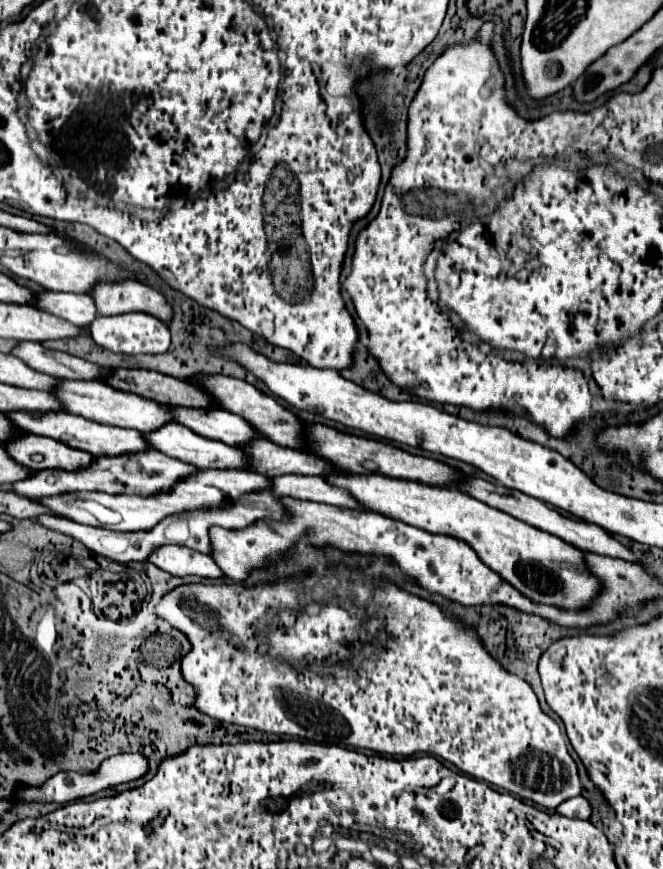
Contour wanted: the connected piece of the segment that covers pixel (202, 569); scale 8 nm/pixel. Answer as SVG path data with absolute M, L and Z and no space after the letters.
M165 545L149 557L153 565L159 569L175 575L175 577L205 577L205 579L219 579L223 577L223 571L213 561L213 557L205 557L203 553L193 553L191 549L177 547L177 545Z

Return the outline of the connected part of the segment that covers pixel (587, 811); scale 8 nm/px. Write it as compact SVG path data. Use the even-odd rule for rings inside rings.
M573 797L565 803L561 803L557 809L557 813L565 815L565 817L575 817L575 819L589 819L591 817L591 803L585 797Z

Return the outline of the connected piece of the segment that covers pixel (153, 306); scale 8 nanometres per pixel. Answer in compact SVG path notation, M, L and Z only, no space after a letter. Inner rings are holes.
M139 281L99 285L91 295L97 299L99 315L149 313L165 325L169 325L173 319L173 305L159 291Z

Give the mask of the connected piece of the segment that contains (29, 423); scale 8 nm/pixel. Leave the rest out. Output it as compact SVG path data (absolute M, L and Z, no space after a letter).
M9 413L13 417L15 425L21 425L21 429L25 429L27 433L33 435L43 435L43 437L51 437L55 441L61 441L73 449L81 449L91 453L93 457L119 457L125 453L141 453L141 451L151 451L153 447L145 441L143 433L137 433L135 429L121 429L121 427L111 427L111 425L103 425L97 421L89 421L85 417L79 415L71 415L71 413L51 413L49 417L37 417L37 415L29 415L29 413Z

